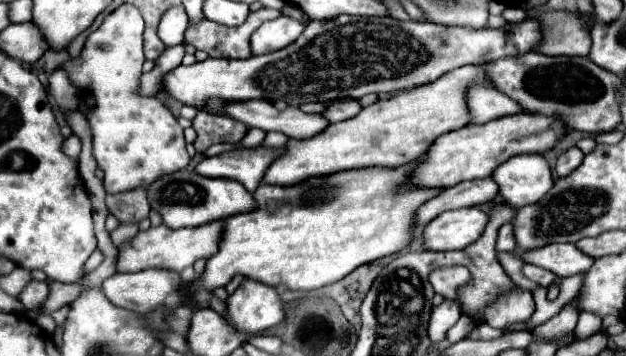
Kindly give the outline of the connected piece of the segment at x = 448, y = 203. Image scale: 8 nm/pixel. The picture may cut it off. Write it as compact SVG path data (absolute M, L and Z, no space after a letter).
M492 178L460 182L452 188L446 188L442 194L438 194L436 198L432 198L424 206L420 206L420 210L416 212L418 226L432 222L436 216L440 216L442 212L448 212L448 210L494 202L498 192L500 192L498 184Z

